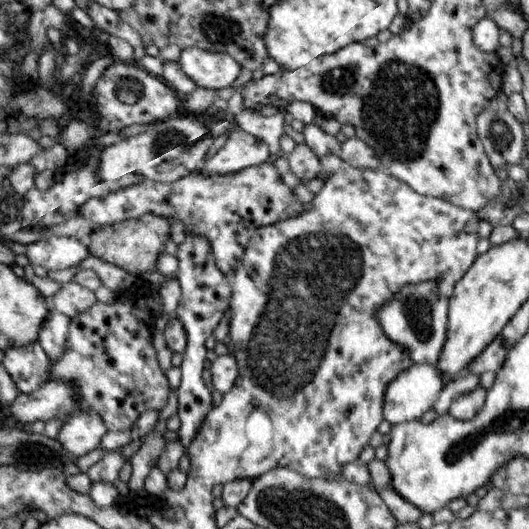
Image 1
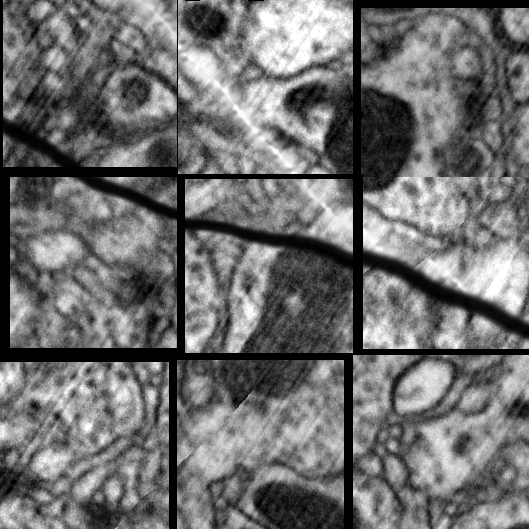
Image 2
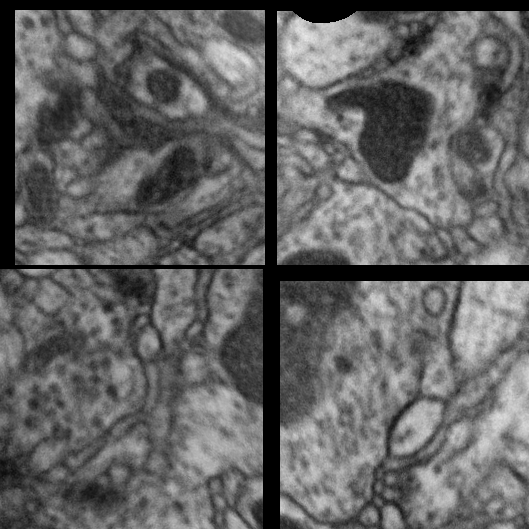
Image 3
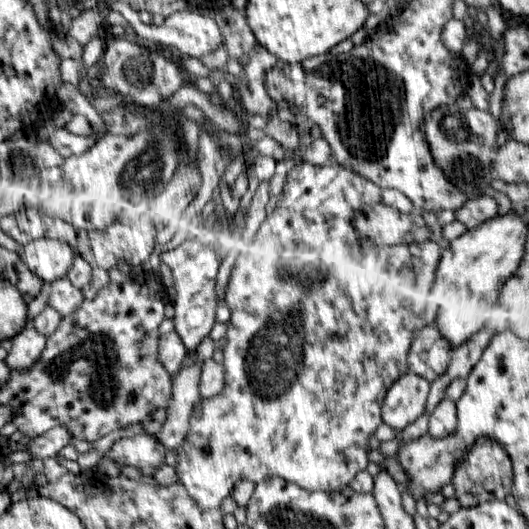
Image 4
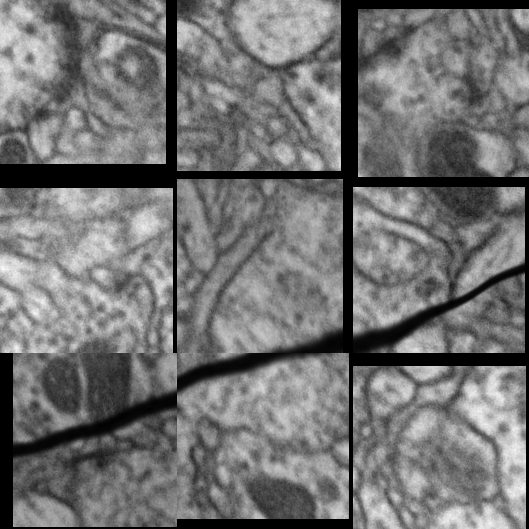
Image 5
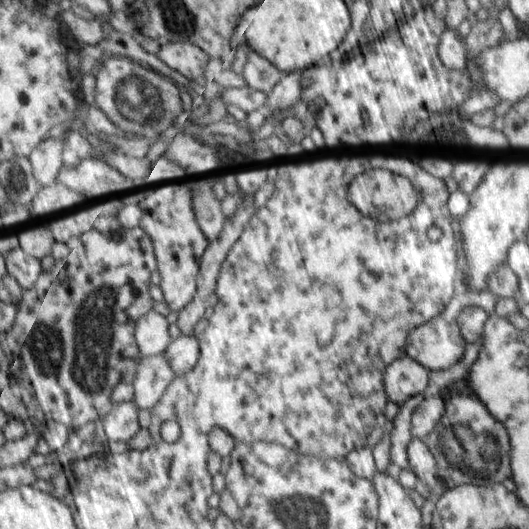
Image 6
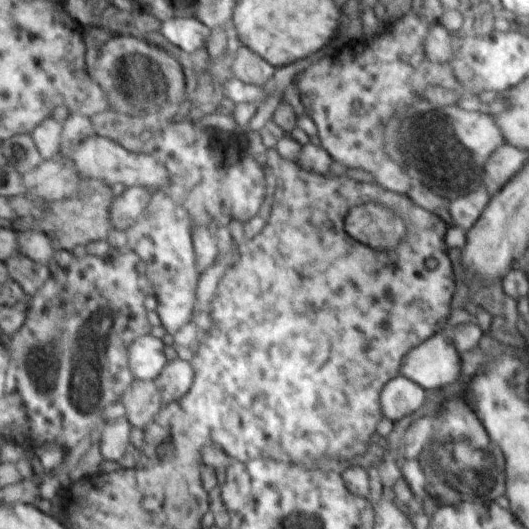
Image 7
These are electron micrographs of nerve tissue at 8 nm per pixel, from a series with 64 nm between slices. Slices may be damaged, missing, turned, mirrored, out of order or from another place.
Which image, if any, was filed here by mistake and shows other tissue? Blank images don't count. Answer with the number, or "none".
none

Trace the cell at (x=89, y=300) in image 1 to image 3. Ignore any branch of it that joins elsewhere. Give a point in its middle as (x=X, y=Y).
(x=51, y=297)

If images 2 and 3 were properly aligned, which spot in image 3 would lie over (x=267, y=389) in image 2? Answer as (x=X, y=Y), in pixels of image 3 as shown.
(x=256, y=396)

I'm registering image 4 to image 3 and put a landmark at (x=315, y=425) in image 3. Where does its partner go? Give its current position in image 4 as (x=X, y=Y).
(x=311, y=396)

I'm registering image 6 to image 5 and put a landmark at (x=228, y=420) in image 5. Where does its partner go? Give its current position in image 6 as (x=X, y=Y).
(x=245, y=434)

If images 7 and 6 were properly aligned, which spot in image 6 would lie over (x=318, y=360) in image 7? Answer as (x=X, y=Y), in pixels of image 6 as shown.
(x=322, y=338)

